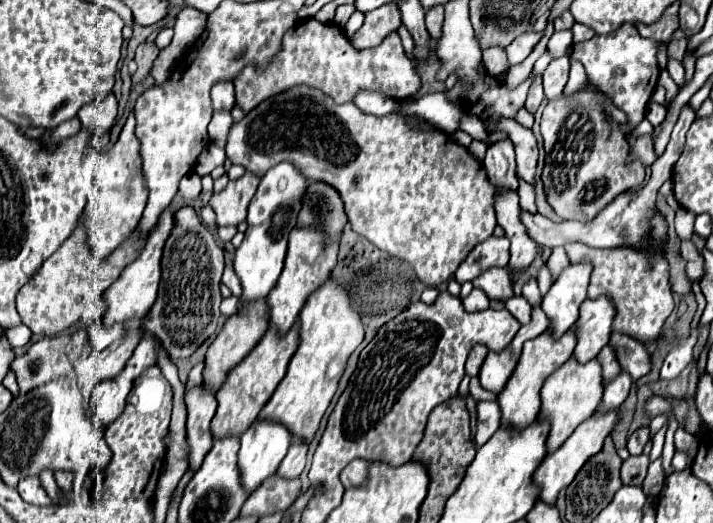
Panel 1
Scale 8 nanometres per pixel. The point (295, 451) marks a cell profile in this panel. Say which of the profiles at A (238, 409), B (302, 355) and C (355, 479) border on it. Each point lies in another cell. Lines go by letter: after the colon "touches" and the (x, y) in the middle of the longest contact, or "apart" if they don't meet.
A: apart
B: touches (302, 439)
C: apart

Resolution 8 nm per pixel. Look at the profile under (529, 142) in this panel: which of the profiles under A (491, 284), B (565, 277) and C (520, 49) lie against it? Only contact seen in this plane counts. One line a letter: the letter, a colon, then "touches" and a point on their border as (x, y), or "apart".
A: apart
B: apart
C: apart

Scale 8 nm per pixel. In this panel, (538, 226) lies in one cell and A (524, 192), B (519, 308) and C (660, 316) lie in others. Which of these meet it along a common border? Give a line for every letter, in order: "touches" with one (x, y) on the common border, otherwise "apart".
A: touches (528, 211)
B: apart
C: touches (619, 246)

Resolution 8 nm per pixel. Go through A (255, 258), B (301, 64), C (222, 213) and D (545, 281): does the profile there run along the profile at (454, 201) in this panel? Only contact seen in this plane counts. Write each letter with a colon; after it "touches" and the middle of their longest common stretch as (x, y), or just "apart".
A: touches (291, 164)
B: touches (306, 85)
C: touches (253, 173)
D: apart

